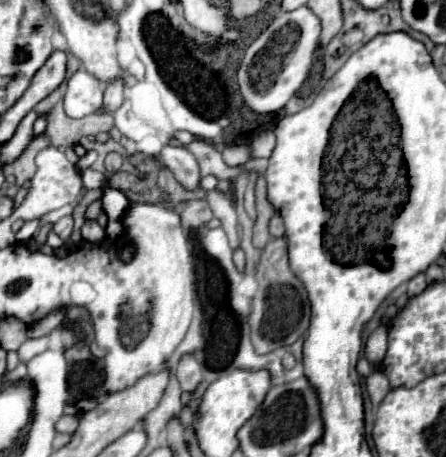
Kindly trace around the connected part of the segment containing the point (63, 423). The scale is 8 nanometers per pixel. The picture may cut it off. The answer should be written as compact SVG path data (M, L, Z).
M63 415L58 421L58 425L56 425L56 431L72 435L78 429L78 423L80 423L78 415Z

